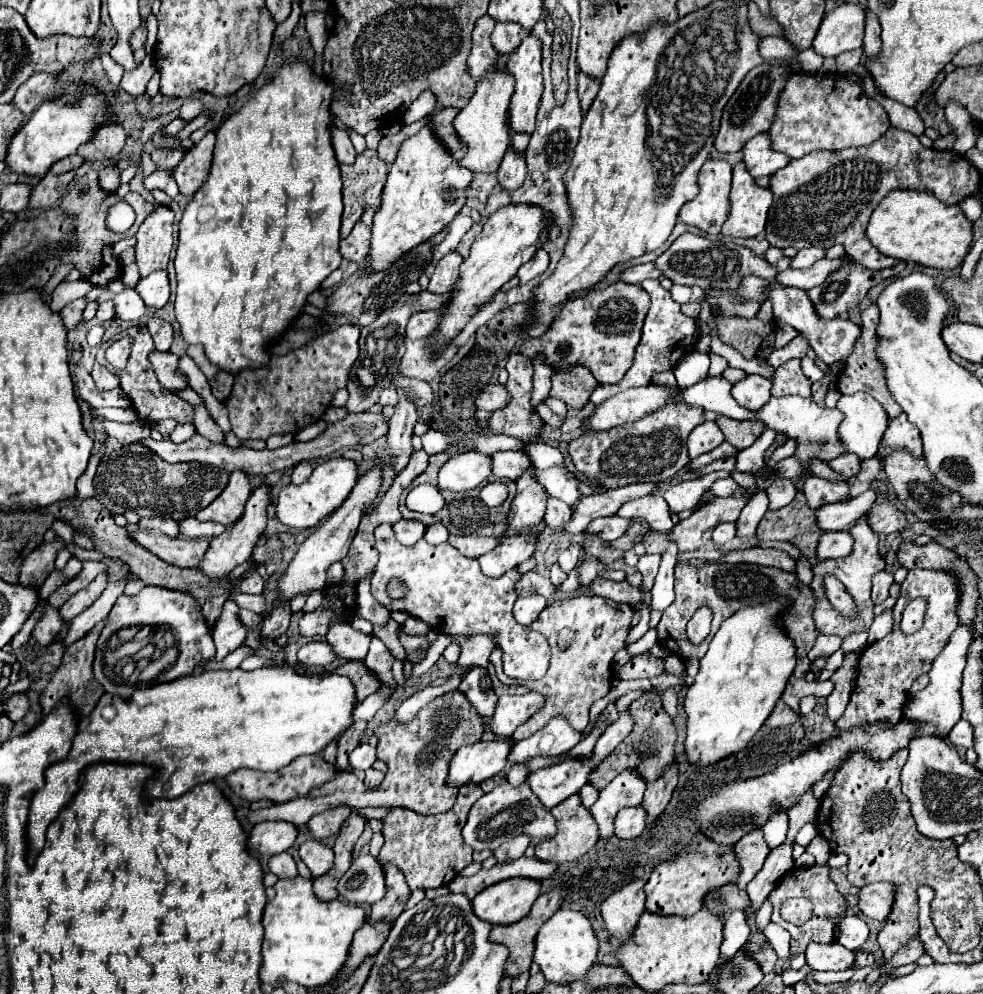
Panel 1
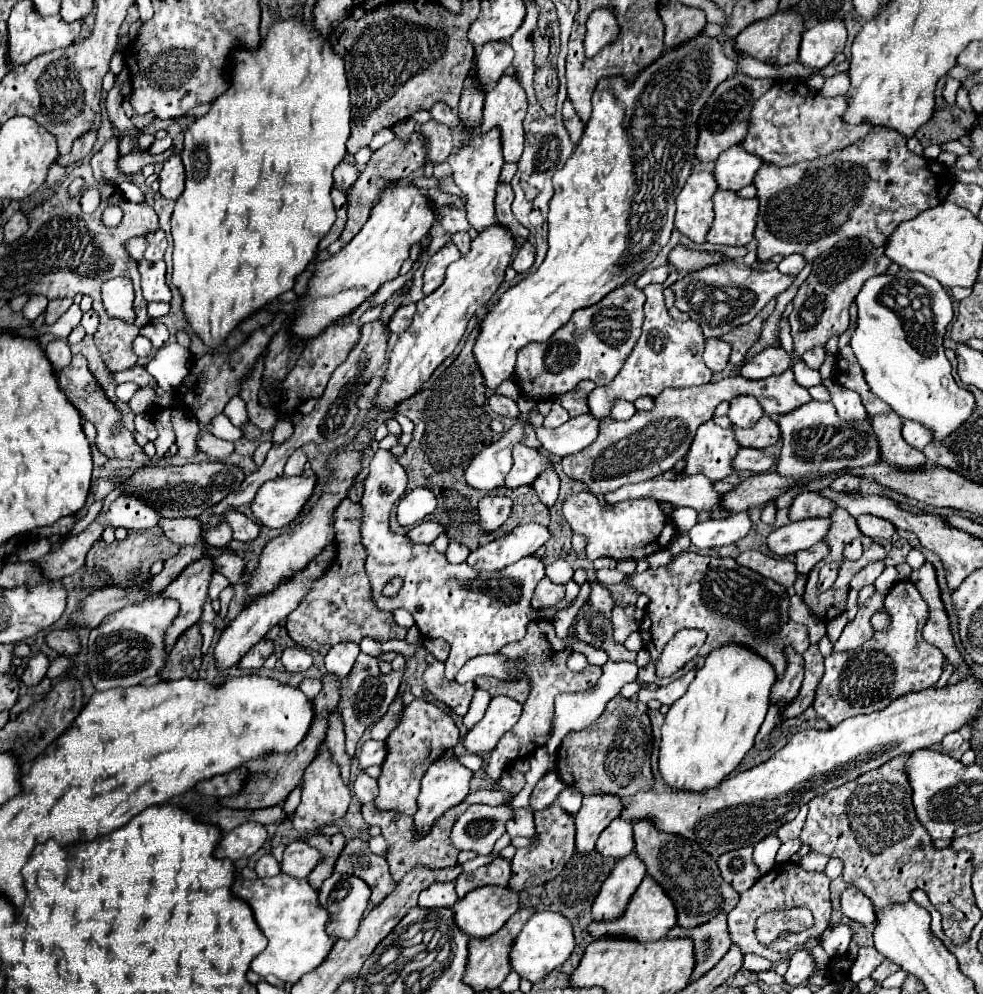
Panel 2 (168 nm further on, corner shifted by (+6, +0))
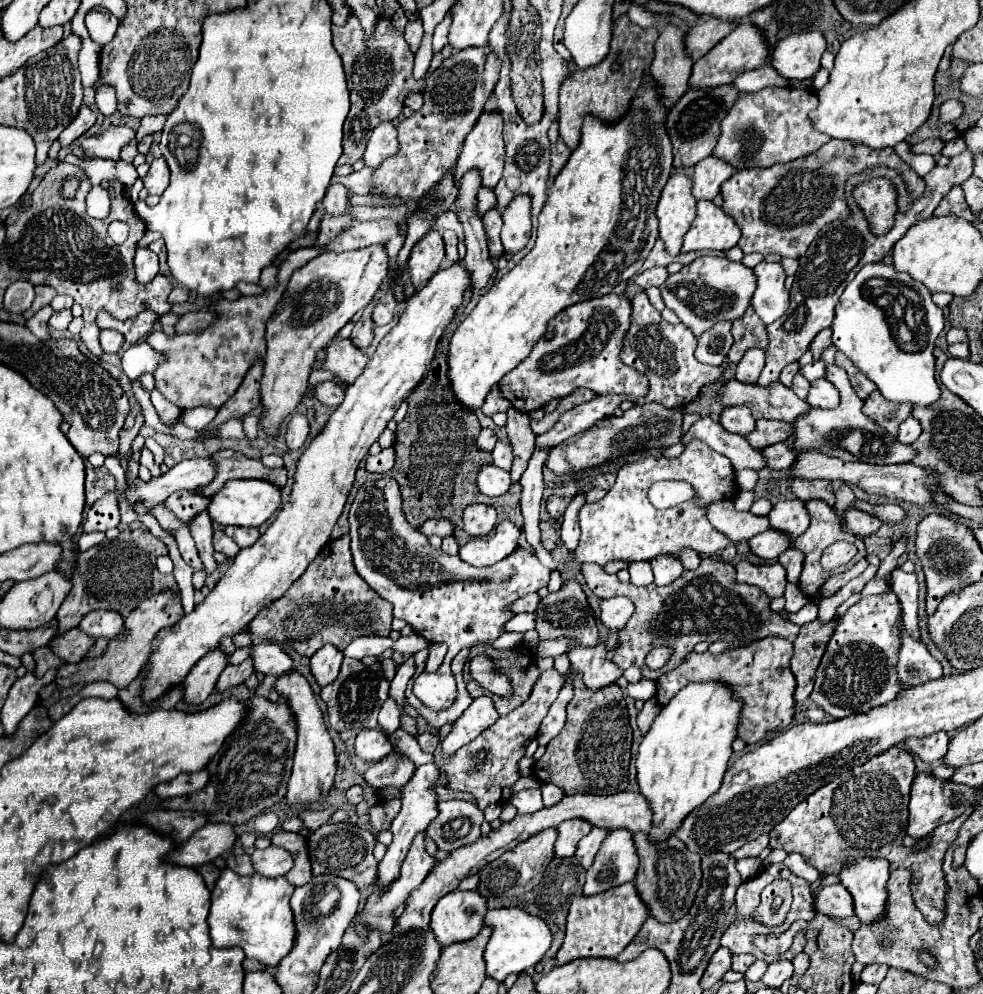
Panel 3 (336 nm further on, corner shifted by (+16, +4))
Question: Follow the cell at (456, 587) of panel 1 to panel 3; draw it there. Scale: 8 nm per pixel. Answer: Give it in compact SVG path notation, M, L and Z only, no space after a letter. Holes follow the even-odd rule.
M382 478L376 486L358 488L348 520L358 574L378 596L394 606L394 618L402 618L426 642L442 642L448 646L442 666L436 672L422 672L416 678L414 694L430 710L440 712L450 708L456 700L456 682L450 670L452 658L462 648L496 640L502 634L504 622L512 618L506 606L524 594L548 586L550 570L524 548L518 548L492 568L474 568L458 556L448 556L432 548L428 538L404 518L400 490L394 478Z

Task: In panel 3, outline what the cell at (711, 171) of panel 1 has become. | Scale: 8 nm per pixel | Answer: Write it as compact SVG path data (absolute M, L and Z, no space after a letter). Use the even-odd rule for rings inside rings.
M672 174L658 198L658 230L670 256L676 256L680 252L684 232L688 232L696 216L696 198L690 196L690 188L690 178L684 174Z

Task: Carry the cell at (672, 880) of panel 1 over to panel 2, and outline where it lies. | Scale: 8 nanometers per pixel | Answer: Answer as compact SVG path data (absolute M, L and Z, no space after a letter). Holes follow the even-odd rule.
M644 876L642 884L634 892L624 916L620 916L618 920L610 920L610 922L592 922L588 930L594 938L598 938L598 936L632 936L636 940L646 942L646 940L664 938L668 934L668 930L672 930L676 926L676 922L678 922L678 912L674 908L674 902L666 894L666 890L652 876Z

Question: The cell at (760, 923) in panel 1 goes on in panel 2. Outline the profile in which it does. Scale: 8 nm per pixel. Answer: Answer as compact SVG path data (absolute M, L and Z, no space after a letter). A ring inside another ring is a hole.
M746 954L744 956L744 968L748 968L748 970L762 972L762 970L770 970L770 966L772 966L772 962L758 956L758 954Z

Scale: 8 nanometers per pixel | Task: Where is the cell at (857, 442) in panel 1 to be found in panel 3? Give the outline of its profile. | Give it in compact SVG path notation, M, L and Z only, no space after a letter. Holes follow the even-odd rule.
M814 380L806 400L812 408L836 408L836 404L840 402L840 396L838 396L838 390L832 382Z

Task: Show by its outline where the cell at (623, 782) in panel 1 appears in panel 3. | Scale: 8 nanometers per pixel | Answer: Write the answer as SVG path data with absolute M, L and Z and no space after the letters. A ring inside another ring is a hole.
M566 820L556 828L558 838L554 842L554 856L556 858L570 858L576 852L578 842L592 830L590 824L584 824L584 820Z

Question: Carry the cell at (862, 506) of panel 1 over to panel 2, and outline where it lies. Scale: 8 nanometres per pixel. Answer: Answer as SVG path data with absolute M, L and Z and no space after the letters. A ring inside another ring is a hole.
M806 518L800 522L790 522L788 526L782 526L768 536L768 546L778 556L796 554L820 542L828 530L830 518Z

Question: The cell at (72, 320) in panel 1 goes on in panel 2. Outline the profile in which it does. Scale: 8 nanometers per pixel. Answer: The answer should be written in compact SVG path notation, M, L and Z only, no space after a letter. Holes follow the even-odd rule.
M52 300L46 308L46 324L54 324L68 308L72 306L72 300Z

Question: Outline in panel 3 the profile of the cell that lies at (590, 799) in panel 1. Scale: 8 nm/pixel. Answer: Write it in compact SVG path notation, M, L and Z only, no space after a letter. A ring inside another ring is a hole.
M542 784L542 798L544 798L544 806L554 806L558 804L560 798L564 798L564 792L554 784Z

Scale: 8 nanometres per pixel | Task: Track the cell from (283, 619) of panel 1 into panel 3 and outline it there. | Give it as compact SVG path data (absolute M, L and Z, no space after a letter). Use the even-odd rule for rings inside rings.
M250 658L244 660L240 666L228 666L228 668L222 670L218 684L216 684L216 690L226 692L230 688L236 688L236 686L244 684L250 674L252 674L252 660Z

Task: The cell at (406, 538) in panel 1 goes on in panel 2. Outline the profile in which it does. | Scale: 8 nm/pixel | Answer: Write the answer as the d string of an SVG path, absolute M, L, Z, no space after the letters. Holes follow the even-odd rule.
M424 520L424 522L420 522L418 526L414 526L408 534L406 534L406 538L410 538L412 542L420 542L420 544L430 544L440 532L444 532L442 530L442 524L438 524L438 522L428 522L428 520Z

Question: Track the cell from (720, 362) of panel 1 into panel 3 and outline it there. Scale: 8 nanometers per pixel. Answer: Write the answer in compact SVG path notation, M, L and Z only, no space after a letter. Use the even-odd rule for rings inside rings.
M718 322L710 330L698 336L696 346L696 360L712 366L720 366L726 360L726 354L732 346L732 334L730 334L732 322Z

